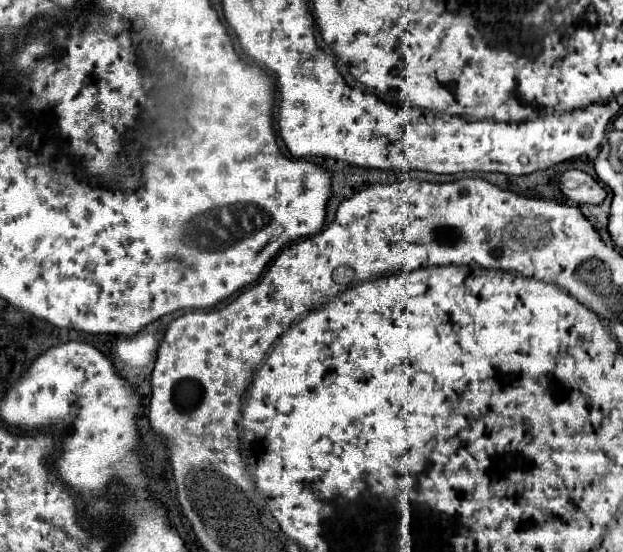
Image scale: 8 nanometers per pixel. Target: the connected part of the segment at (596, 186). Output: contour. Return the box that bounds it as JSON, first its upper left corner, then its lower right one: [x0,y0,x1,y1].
[559,168,607,204]

